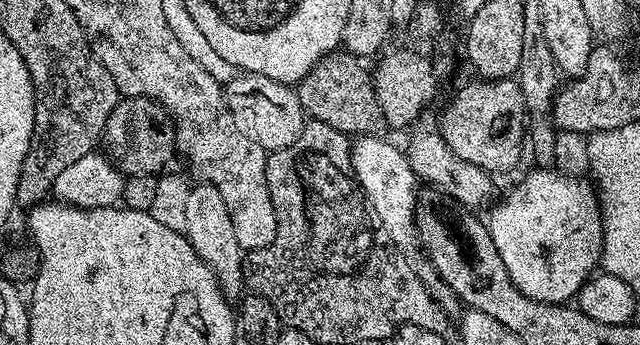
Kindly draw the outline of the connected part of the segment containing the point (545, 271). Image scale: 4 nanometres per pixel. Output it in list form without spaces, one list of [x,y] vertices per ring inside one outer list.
[[[537,168],[541,170],[533,170],[509,195],[506,196],[505,202],[501,202],[487,217],[487,225],[491,236],[495,240],[495,248],[499,248],[499,256],[503,260],[503,264],[509,273],[509,279],[513,282],[515,288],[523,296],[534,298],[540,302],[560,302],[568,303],[570,300],[576,299],[577,293],[581,291],[581,285],[589,281],[591,275],[598,269],[601,261],[601,207],[599,205],[599,195],[588,181],[584,182],[581,178],[572,178],[569,174],[560,174],[557,170],[549,170],[553,168]]]

